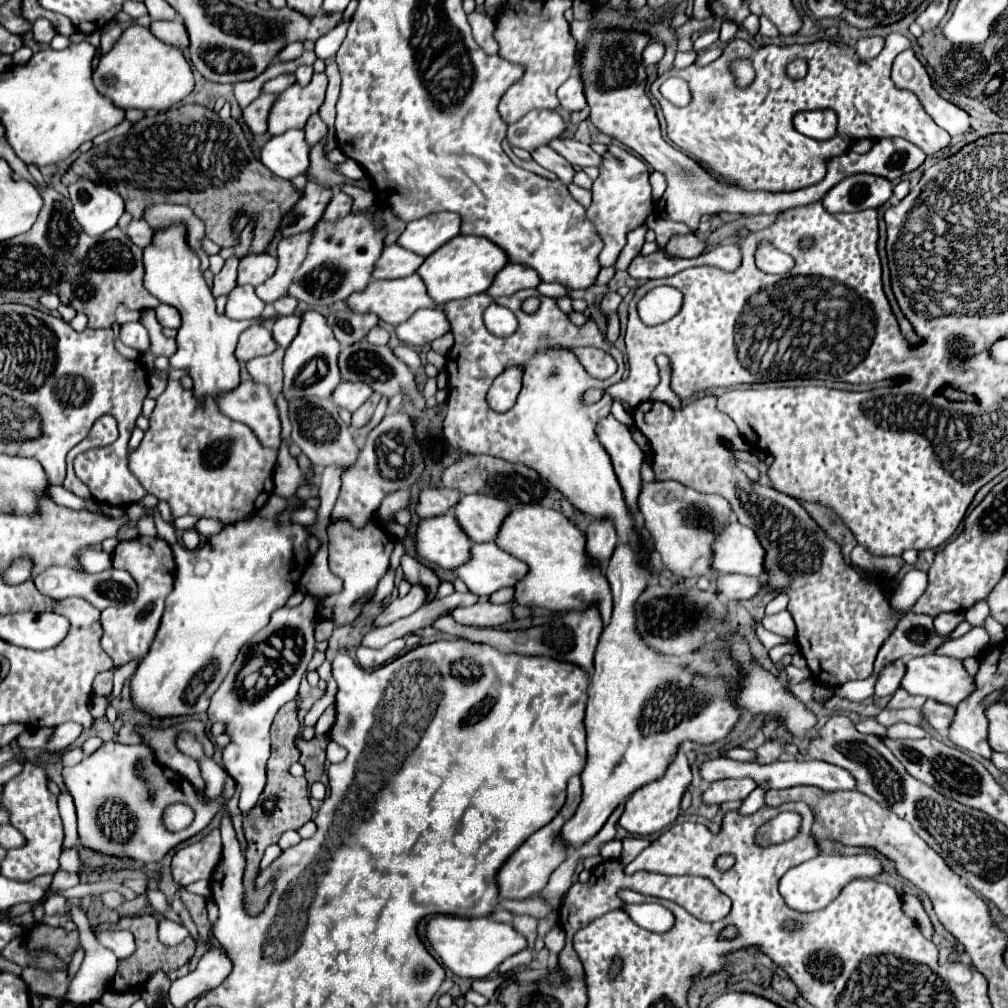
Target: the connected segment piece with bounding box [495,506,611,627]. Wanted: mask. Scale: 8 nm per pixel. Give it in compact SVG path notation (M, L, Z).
M525 506L515 508L507 514L503 520L495 544L509 552L511 556L519 558L529 566L529 572L515 584L515 600L521 606L541 606L549 610L579 610L585 608L589 602L599 602L599 612L603 618L603 627L606 627L611 620L611 590L607 580L601 576L599 568L587 566L587 554L585 554L585 536L557 510L543 508L543 506Z

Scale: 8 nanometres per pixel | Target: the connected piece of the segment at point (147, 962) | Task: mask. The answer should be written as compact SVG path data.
M151 914L137 916L137 918L121 918L117 924L97 924L97 930L131 930L133 936L135 936L135 942L137 942L137 952L133 956L125 958L125 960L119 960L119 970L117 970L113 982L111 982L113 990L117 990L117 992L127 992L131 988L139 990L157 968L163 968L165 972L177 970L179 966L189 962L189 958L193 956L193 952L197 948L197 942L191 936L185 938L177 946L171 946L171 948L161 946L159 940L157 940L157 922Z

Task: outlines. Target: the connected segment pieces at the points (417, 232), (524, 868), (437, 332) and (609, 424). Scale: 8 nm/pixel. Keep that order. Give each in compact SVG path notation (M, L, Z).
M439 212L439 214L429 214L425 218L413 220L407 224L405 232L399 236L397 244L407 242L405 248L419 254L419 256L429 256L435 252L439 246L449 242L453 236L459 234L459 216L451 212Z
M573 776L569 780L569 786L567 786L567 800L565 800L565 806L559 810L559 814L551 820L551 824L545 824L541 830L537 830L535 834L531 834L523 846L519 846L507 860L505 864L497 870L497 876L495 876L495 882L497 882L497 888L499 888L499 898L507 900L507 898L517 898L517 900L523 900L523 898L529 898L531 894L539 892L545 884L547 884L547 878L549 874L565 860L565 854L567 854L567 848L565 844L557 838L559 834L559 828L563 826L565 820L569 820L577 808L581 800L581 780L579 776Z
M421 308L395 328L397 338L409 346L423 346L449 332L449 320L441 308Z
M613 414L599 420L597 438L613 462L627 504L631 504L631 510L637 512L637 496L641 488L639 468L643 464L641 448L633 442L629 428L623 426L619 420L615 420Z

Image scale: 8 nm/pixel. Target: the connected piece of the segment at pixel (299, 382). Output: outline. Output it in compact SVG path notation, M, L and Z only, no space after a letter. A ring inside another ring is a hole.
M309 310L301 316L301 326L295 336L295 340L289 344L285 352L285 362L283 362L283 372L285 372L285 386L283 386L283 396L319 396L319 398L329 398L333 388L341 382L339 366L339 342L335 340L331 328L327 326L325 316L321 316L315 310Z

